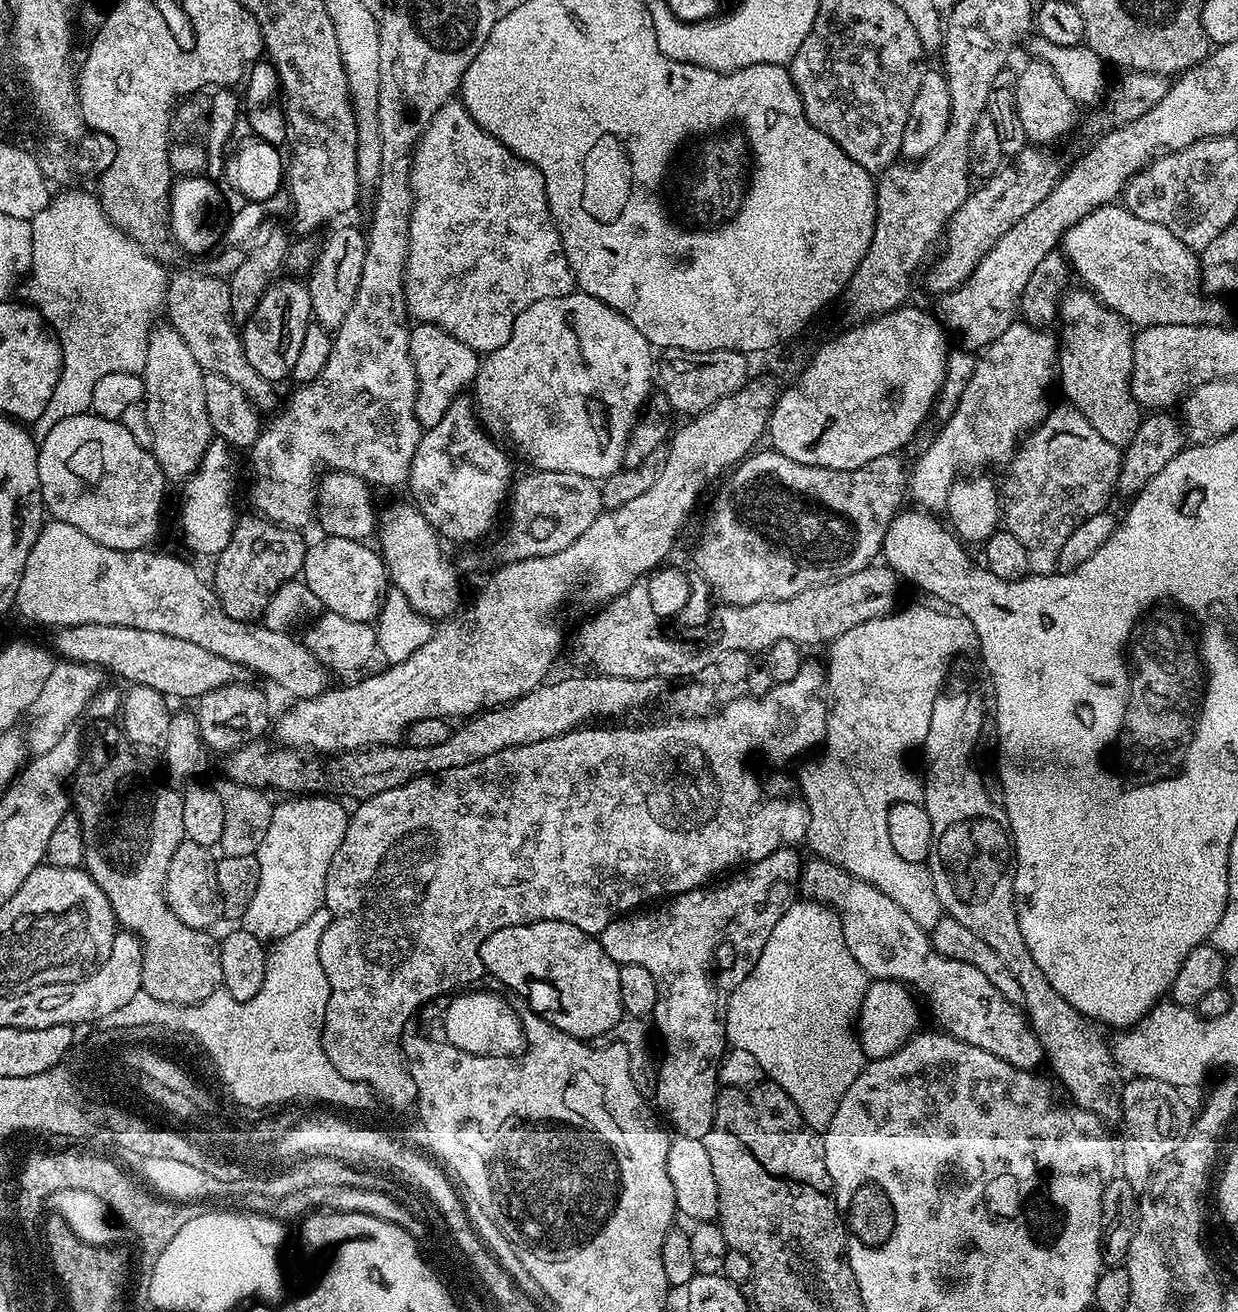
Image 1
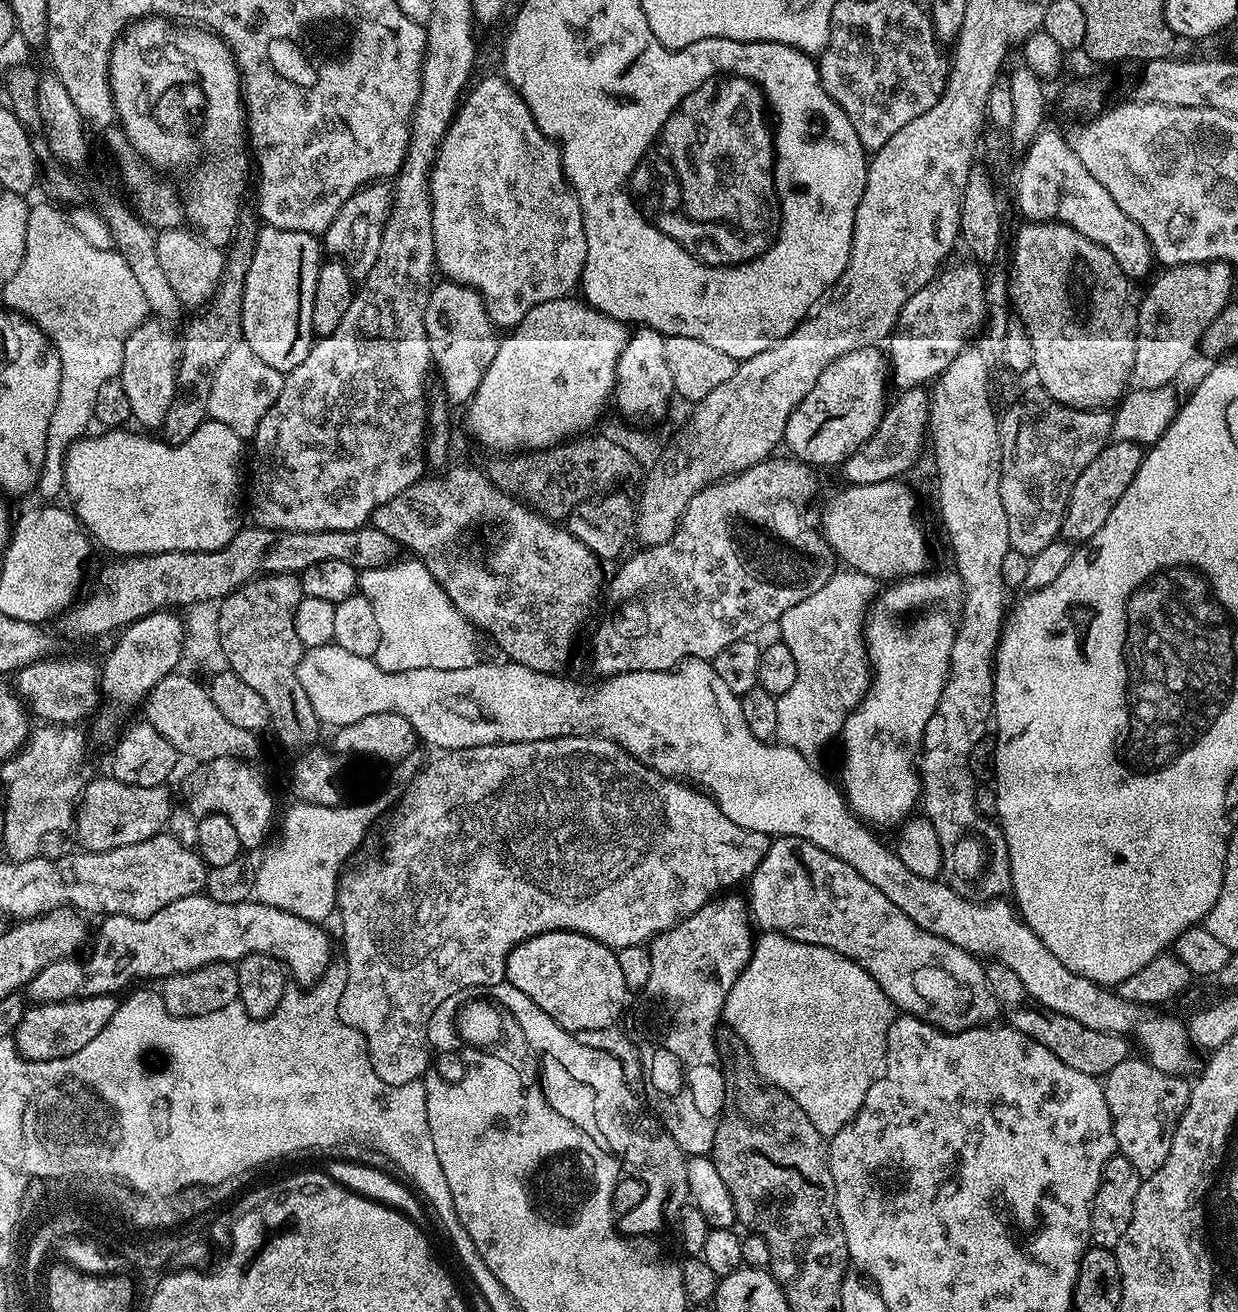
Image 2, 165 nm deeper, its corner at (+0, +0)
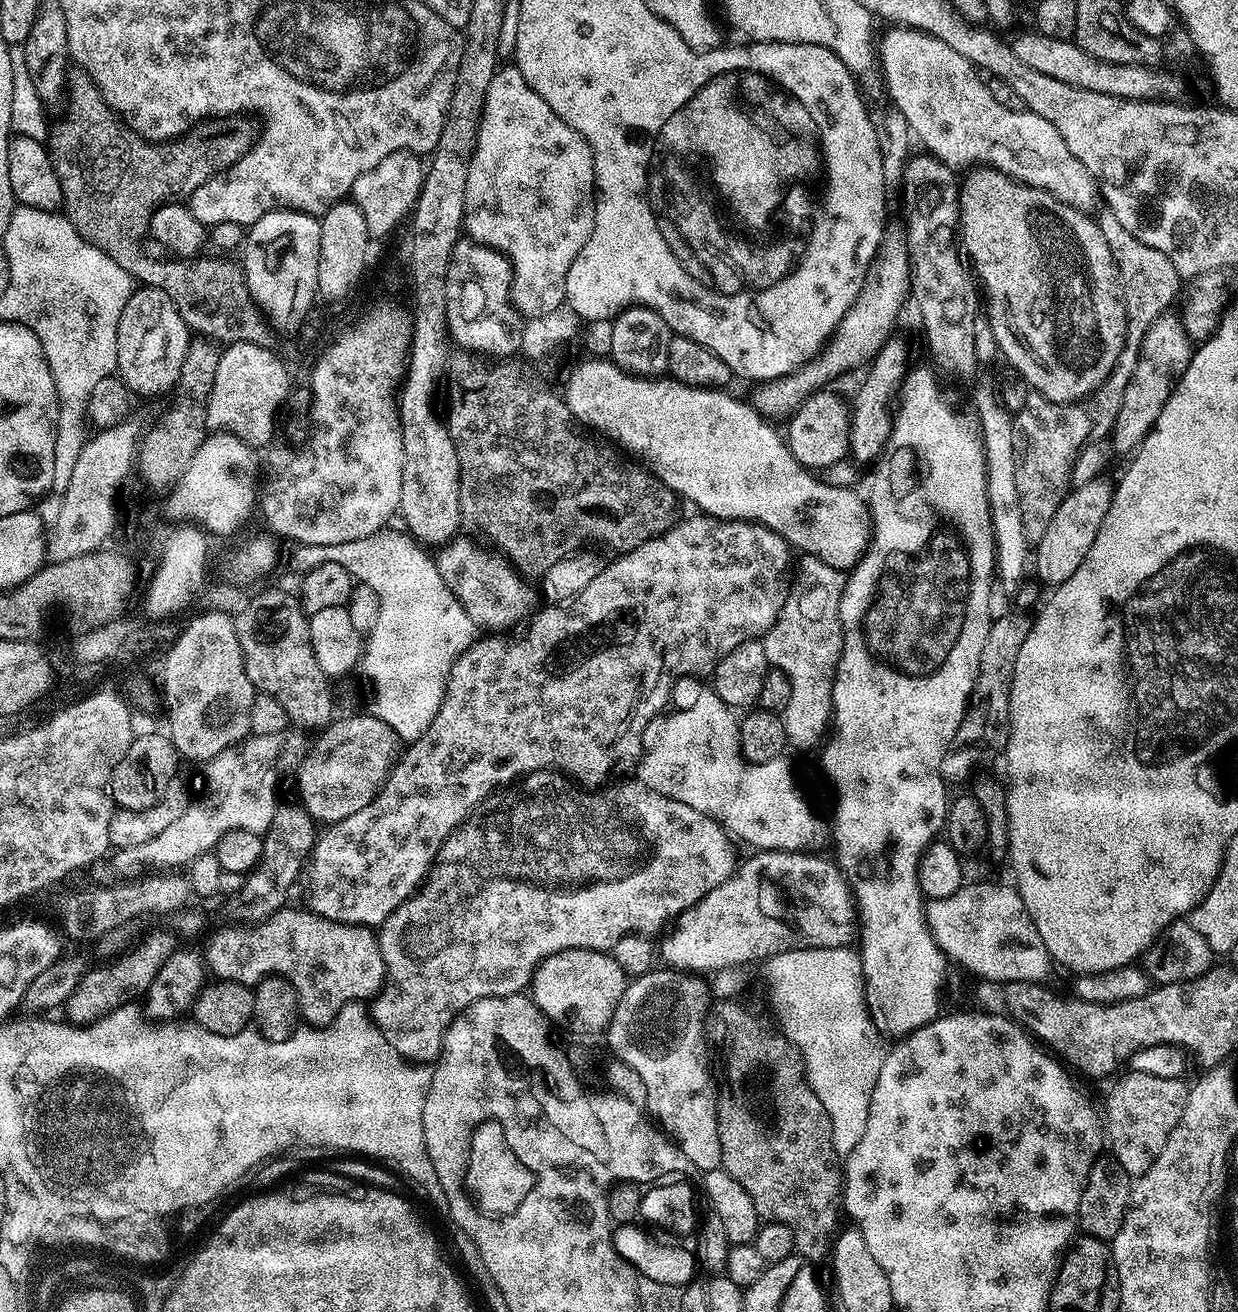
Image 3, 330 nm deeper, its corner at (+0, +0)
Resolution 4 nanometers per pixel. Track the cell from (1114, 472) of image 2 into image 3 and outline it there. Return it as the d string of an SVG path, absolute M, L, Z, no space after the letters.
M1097 478L1077 485L1058 506L1054 518L1050 518L1050 526L1046 526L1046 534L1034 544L1034 576L1041 585L1055 586L1066 582L1078 566L1090 554L1090 546L1094 546L1094 538L1098 538L1098 530L1110 510L1110 502L1114 488L1104 478Z

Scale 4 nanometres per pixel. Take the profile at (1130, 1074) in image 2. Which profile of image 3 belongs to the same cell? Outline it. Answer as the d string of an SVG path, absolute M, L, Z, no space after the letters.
M1125 1071L1125 1076L1112 1088L1108 1096L1108 1120L1106 1116L1106 1140L1112 1143L1111 1155L1122 1166L1122 1170L1130 1177L1135 1178L1146 1174L1150 1166L1154 1166L1154 1158L1162 1154L1162 1146L1166 1146L1166 1138L1178 1126L1182 1118L1182 1110L1186 1110L1186 1098L1189 1085L1183 1079L1158 1078L1151 1074L1142 1074Z

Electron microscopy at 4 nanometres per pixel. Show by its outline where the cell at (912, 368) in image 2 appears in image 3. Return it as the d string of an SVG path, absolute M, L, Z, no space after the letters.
M895 338L888 339L880 348L880 351L872 358L868 373L864 376L864 381L860 384L860 389L856 392L856 397L850 400L850 423L848 426L848 450L851 459L857 465L868 464L880 459L880 453L883 452L886 442L890 438L890 430L892 429L892 417L894 415L894 401L897 399L900 386L904 383L906 375L906 367L904 363L908 360L908 348L900 340Z

